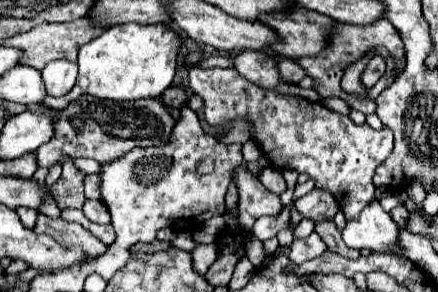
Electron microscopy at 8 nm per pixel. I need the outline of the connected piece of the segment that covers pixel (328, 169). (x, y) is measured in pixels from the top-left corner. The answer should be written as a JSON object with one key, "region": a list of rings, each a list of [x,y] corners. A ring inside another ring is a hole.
{"region":[[[234,67],[190,69],[190,89],[204,101],[208,125],[220,127],[234,119],[244,119],[262,155],[278,169],[306,173],[318,189],[328,191],[348,221],[360,217],[362,209],[376,199],[372,177],[376,167],[392,153],[394,139],[390,129],[372,129],[368,123],[356,125],[348,115],[330,111],[322,103],[312,103],[300,95],[282,95],[250,83]]]}

